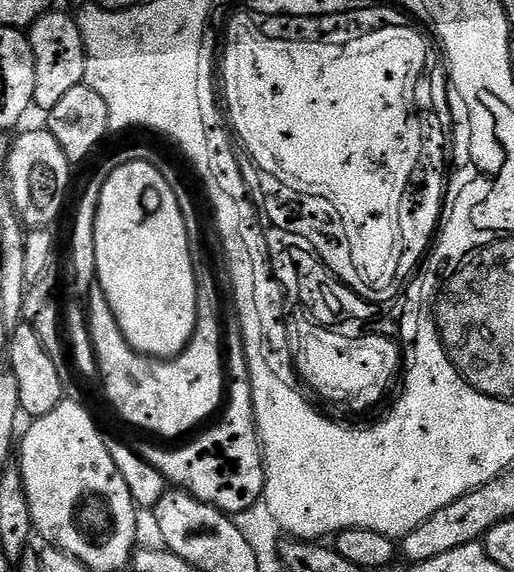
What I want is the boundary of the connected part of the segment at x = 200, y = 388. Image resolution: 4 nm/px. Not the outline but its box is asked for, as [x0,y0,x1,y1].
[87,160,227,439]

